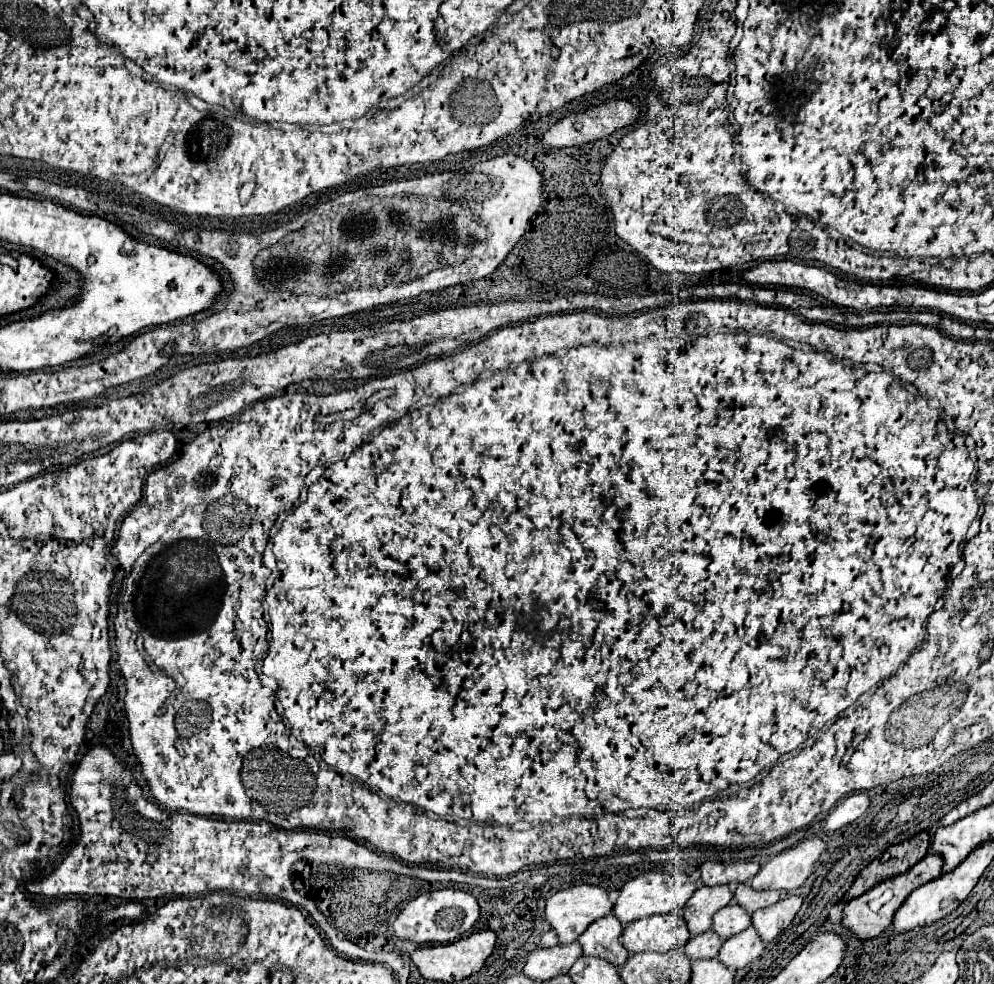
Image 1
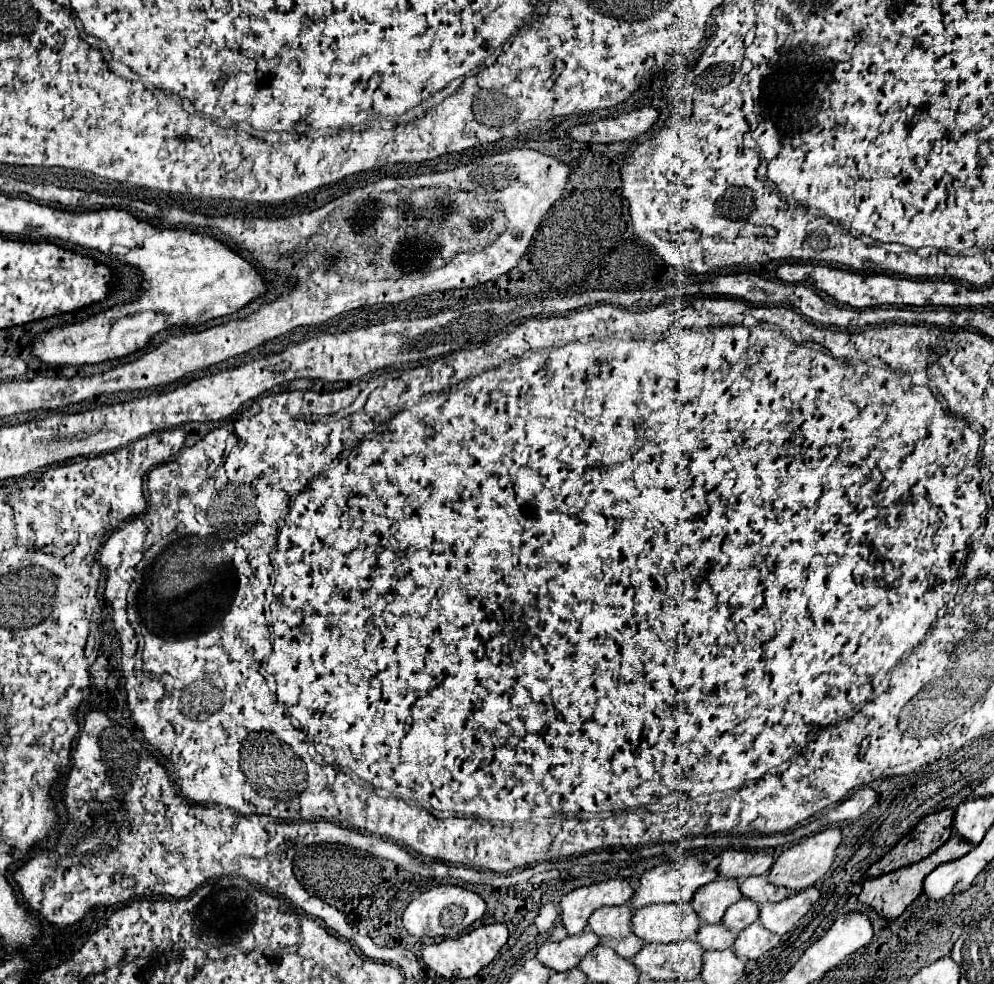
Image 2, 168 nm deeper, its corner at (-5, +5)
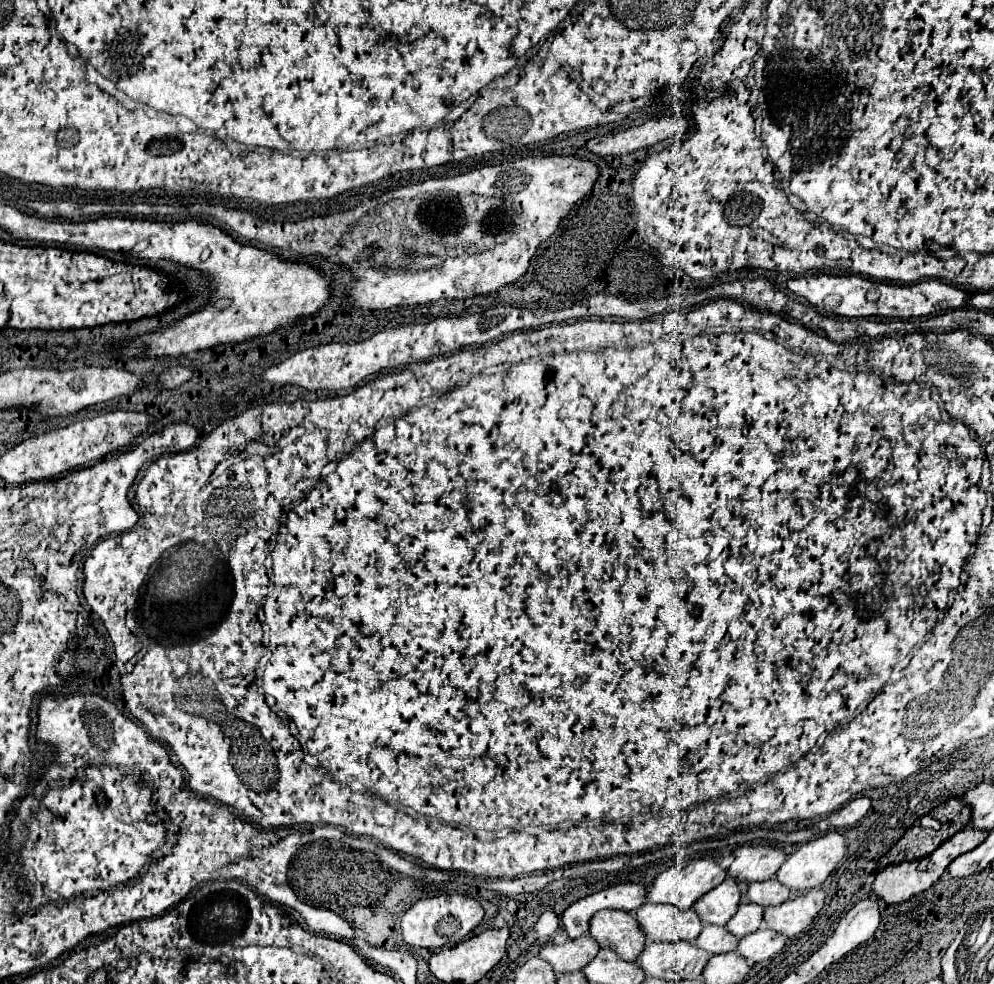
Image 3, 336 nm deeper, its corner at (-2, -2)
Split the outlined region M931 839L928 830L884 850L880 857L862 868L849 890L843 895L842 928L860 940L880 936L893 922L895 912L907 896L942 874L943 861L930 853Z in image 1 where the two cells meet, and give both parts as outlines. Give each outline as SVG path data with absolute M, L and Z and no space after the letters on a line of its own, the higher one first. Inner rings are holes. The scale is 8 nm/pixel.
M925 830L912 838L890 846L880 854L880 857L861 869L849 890L843 895L842 902L847 903L848 900L861 896L883 880L907 872L929 853L930 845L929 832Z
M929 852L913 868L909 868L907 872L883 880L883 882L861 894L861 896L848 900L843 906L843 919L841 920L843 930L854 934L854 937L860 940L880 936L887 927L892 925L895 912L903 904L907 896L919 886L924 886L927 882L939 877L942 874L942 865L941 857Z

